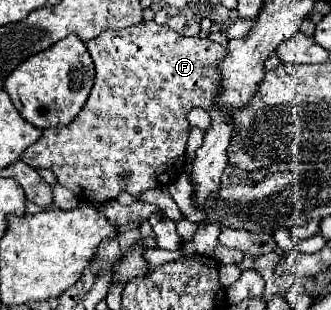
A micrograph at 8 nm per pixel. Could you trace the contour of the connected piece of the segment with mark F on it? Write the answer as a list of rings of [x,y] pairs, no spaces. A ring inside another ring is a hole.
[[[141,22],[125,30],[105,30],[99,38],[89,40],[87,48],[97,70],[89,100],[69,126],[47,128],[43,136],[23,152],[21,160],[33,168],[49,168],[61,186],[89,204],[115,200],[121,192],[139,196],[145,190],[167,186],[183,174],[185,168],[185,144],[189,136],[187,112],[193,108],[209,110],[213,106],[221,82],[217,68],[227,54],[225,46],[209,38],[181,36],[167,24]],[[123,172],[129,174],[125,182],[119,180]]]

